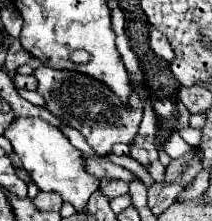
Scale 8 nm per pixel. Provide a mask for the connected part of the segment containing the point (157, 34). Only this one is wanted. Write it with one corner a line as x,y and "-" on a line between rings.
152,29
152,31
150,31
150,47
152,47
152,51
154,51
158,57
162,57
162,59
166,59
166,61
170,61
170,59
174,57
174,51
172,51
166,35
164,35
162,31
158,31
158,29

